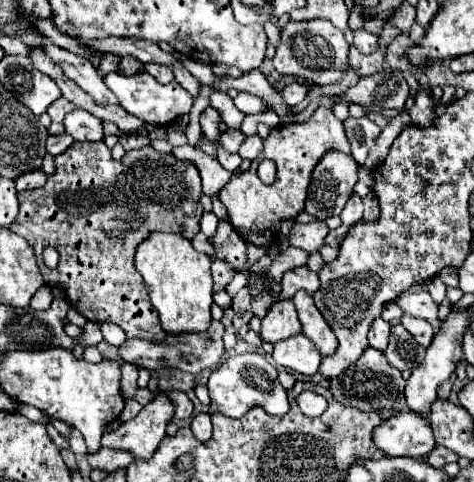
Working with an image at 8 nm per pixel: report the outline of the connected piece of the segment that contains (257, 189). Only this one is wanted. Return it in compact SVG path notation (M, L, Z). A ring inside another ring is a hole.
M334 93L322 95L318 109L308 123L274 127L268 139L264 141L264 151L260 159L252 161L248 171L232 177L220 191L220 201L226 205L230 213L230 223L234 225L234 229L240 233L244 241L252 243L252 235L264 235L266 229L272 229L276 233L284 219L296 219L296 215L302 213L304 209L306 189L310 185L310 175L316 163L328 151L350 153L350 143L346 139L344 125L332 113L334 105L336 105ZM262 159L272 159L276 163L276 181L272 185L262 183L256 173ZM236 205L242 205L242 207L236 207Z

